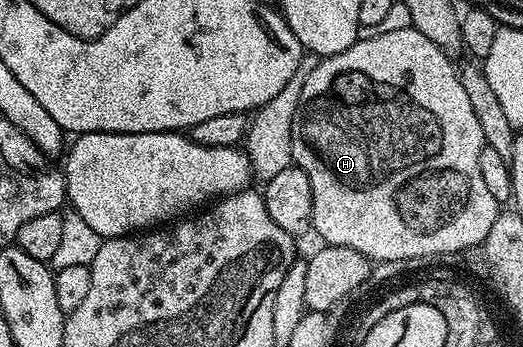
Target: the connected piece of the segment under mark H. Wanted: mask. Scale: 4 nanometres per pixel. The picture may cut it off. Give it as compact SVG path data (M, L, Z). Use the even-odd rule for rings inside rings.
M407 24L400 30L386 30L372 33L375 34L372 38L360 37L359 41L345 48L345 52L337 52L333 56L316 61L301 88L291 133L291 161L301 168L301 172L305 172L305 176L309 176L309 184L313 187L311 224L314 233L319 233L326 245L353 248L375 264L398 264L406 258L435 260L440 254L452 254L458 250L478 247L487 241L489 228L493 228L493 220L497 220L501 213L501 204L489 193L489 188L481 176L481 152L485 145L481 120L477 120L469 104L469 95L465 93L465 88L461 88L456 63L451 63L454 61L440 46L433 44L429 36L421 36L419 30Z

